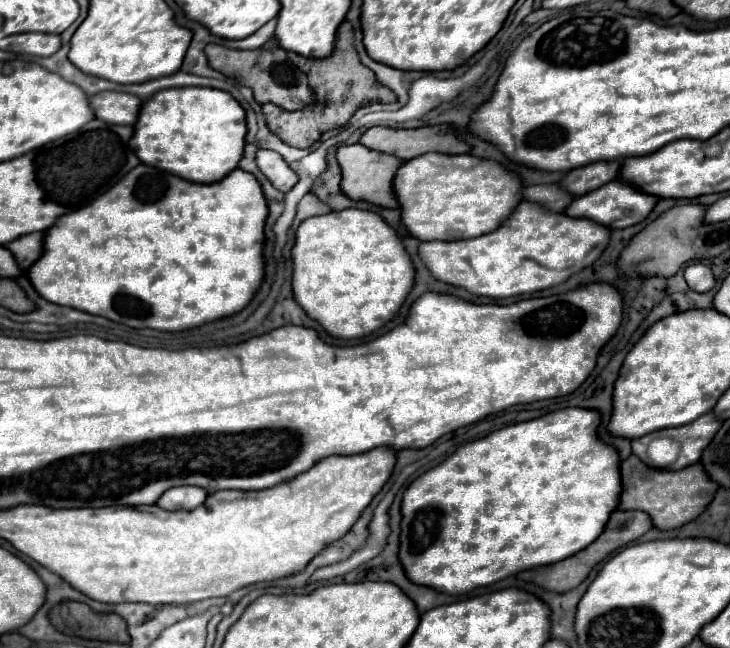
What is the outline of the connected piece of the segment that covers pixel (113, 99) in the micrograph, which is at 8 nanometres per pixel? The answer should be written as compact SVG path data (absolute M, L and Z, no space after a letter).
M102 91L100 95L90 97L90 105L96 111L98 119L116 125L134 125L140 115L142 101L130 93Z

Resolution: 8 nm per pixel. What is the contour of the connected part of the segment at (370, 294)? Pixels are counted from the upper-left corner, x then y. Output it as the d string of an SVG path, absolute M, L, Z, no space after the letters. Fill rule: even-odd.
M344 209L326 215L310 217L300 223L296 231L296 245L292 249L294 261L294 297L302 309L316 319L330 335L340 339L358 339L374 333L394 317L398 317L408 293L414 287L414 263L396 235L396 229L388 225L378 213L364 209Z

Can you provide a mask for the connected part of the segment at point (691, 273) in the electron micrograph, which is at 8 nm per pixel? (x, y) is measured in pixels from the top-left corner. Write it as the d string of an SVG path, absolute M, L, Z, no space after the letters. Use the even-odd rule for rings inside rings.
M688 265L686 271L684 271L684 279L688 283L688 287L692 291L698 291L698 293L704 293L704 291L710 291L714 287L714 275L710 271L710 267L706 265Z

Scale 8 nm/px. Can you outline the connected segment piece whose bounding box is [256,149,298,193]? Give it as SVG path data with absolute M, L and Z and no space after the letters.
M260 149L256 155L256 163L260 171L272 181L272 185L282 193L288 193L298 183L298 175L294 175L290 165L282 159L282 155L276 155L276 151Z

